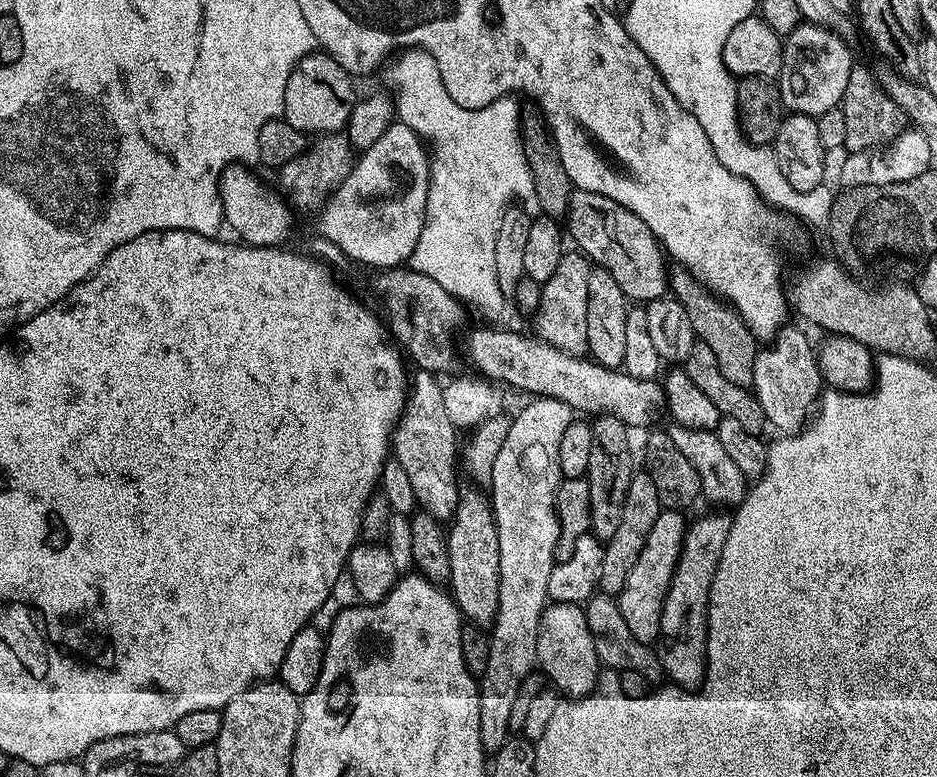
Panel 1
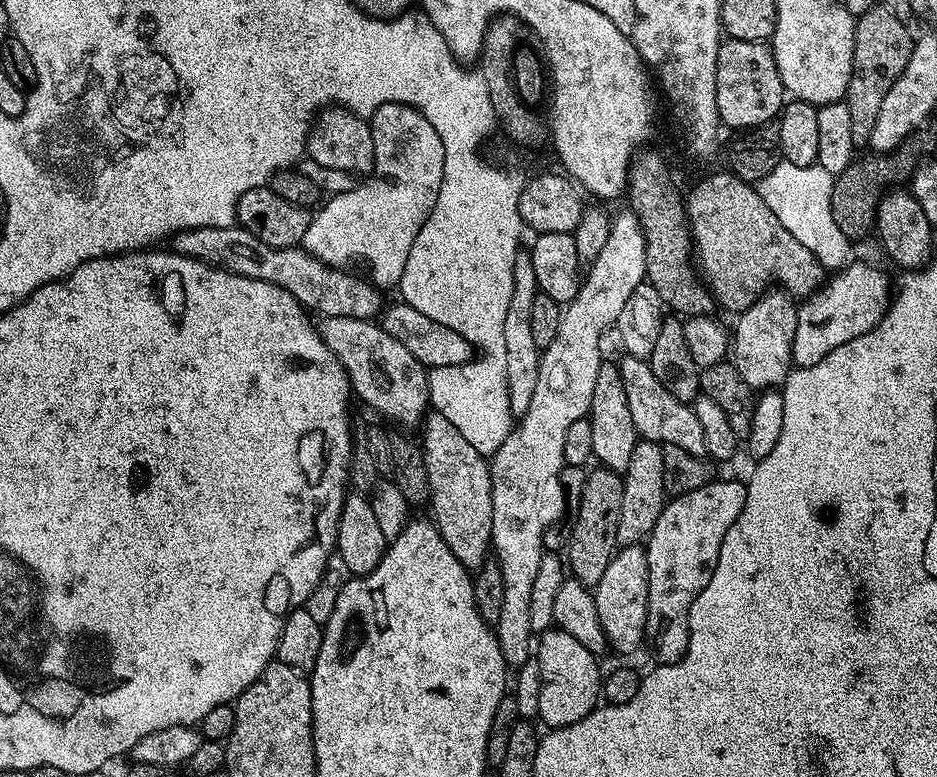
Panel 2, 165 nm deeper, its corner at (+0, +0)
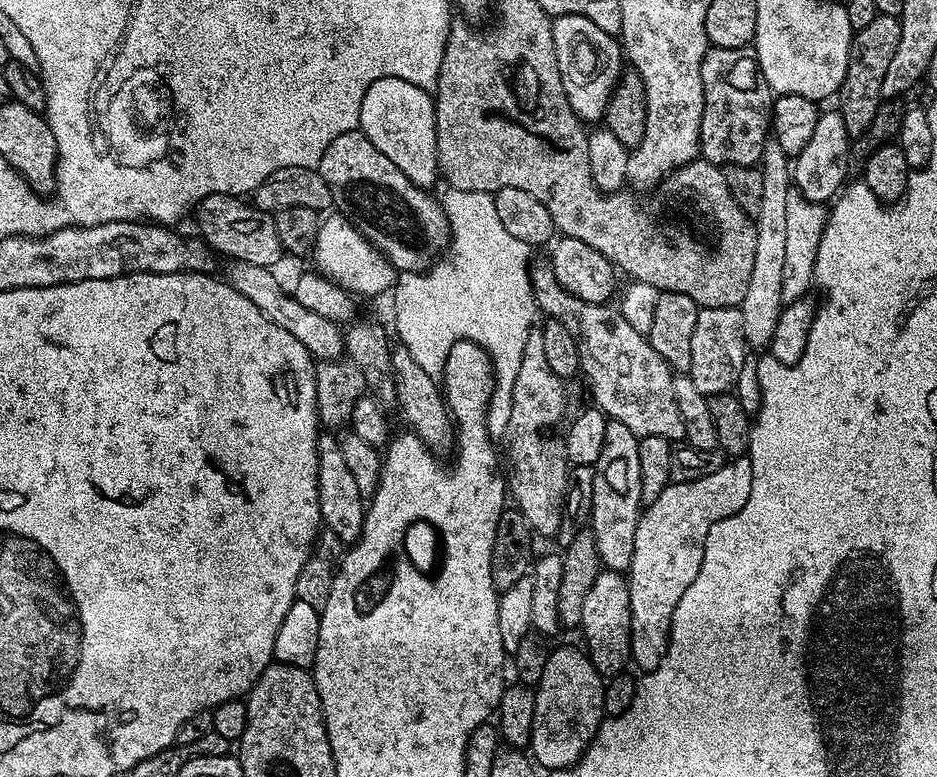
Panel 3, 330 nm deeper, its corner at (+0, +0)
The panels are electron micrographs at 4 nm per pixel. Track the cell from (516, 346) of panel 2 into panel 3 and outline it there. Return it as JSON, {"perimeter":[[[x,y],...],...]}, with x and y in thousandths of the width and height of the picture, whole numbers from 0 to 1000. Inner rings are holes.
{"perimeter":[[[570,425],[564,432],[561,450],[557,456],[557,471],[553,471],[553,486],[549,486],[549,523],[544,525],[544,543],[536,562],[542,570],[540,587],[540,628],[549,642],[550,653],[561,667],[573,691],[592,691],[598,682],[602,660],[602,632],[606,628],[608,601],[601,570],[588,566],[584,551],[589,551],[602,535],[603,490],[583,466],[578,447],[578,430]]]}

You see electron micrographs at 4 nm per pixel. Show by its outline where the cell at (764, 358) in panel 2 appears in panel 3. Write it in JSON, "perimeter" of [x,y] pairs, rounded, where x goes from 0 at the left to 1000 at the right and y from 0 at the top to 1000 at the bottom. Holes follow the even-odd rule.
{"perimeter":[[[826,178],[815,185],[815,205],[810,212],[813,224],[813,261],[805,281],[805,347],[800,351],[800,369],[789,394],[794,416],[794,441],[799,449],[819,449],[826,435],[832,402],[838,396],[835,384],[835,341],[839,337],[839,260],[847,245],[846,212],[843,202]]]}

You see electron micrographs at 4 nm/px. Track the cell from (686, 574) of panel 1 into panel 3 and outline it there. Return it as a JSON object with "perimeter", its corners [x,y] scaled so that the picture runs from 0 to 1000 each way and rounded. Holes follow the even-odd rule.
{"perimeter":[[[797,586],[778,591],[762,610],[753,610],[741,620],[727,623],[714,622],[696,649],[691,650],[683,660],[681,682],[677,687],[677,713],[668,737],[672,759],[672,837],[673,853],[683,858],[684,866],[696,865],[707,852],[715,826],[715,811],[719,785],[724,785],[724,775],[728,764],[732,764],[736,749],[749,734],[749,713],[753,687],[758,687],[758,677],[771,667],[779,667],[779,662],[788,662],[792,651],[796,651],[796,641],[800,641],[803,624],[803,593]]]}

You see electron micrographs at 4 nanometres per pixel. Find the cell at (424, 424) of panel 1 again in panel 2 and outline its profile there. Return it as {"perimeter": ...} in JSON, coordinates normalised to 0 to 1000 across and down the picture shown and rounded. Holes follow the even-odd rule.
{"perimeter":[[[348,407],[340,413],[342,436],[352,445],[356,461],[365,466],[365,471],[371,483],[371,494],[377,506],[388,520],[394,520],[406,535],[411,535],[414,541],[419,541],[423,548],[431,553],[440,551],[451,542],[455,532],[458,529],[457,517],[457,481],[458,475],[446,466],[442,457],[433,450],[429,441],[407,421],[404,416],[397,412],[383,412],[382,409],[365,409],[364,407]]]}

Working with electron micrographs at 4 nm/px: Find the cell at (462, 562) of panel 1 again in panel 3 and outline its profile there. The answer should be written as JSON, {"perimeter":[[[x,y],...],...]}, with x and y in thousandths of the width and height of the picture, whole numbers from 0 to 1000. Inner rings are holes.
{"perimeter":[[[429,445],[418,448],[418,480],[423,503],[422,524],[427,525],[428,533],[431,534],[431,541],[435,544],[432,547],[462,582],[481,583],[487,569],[487,552],[466,485],[455,481],[455,476],[446,471],[446,465],[438,456],[438,450]]]}

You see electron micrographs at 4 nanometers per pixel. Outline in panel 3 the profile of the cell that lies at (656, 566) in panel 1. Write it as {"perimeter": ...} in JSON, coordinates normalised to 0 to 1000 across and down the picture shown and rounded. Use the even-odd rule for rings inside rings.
{"perimeter":[[[641,734],[634,744],[634,754],[625,763],[625,776],[621,779],[621,795],[617,804],[623,812],[622,828],[632,849],[632,856],[646,873],[661,870],[671,858],[674,848],[672,837],[672,759],[669,745],[663,737]]]}

